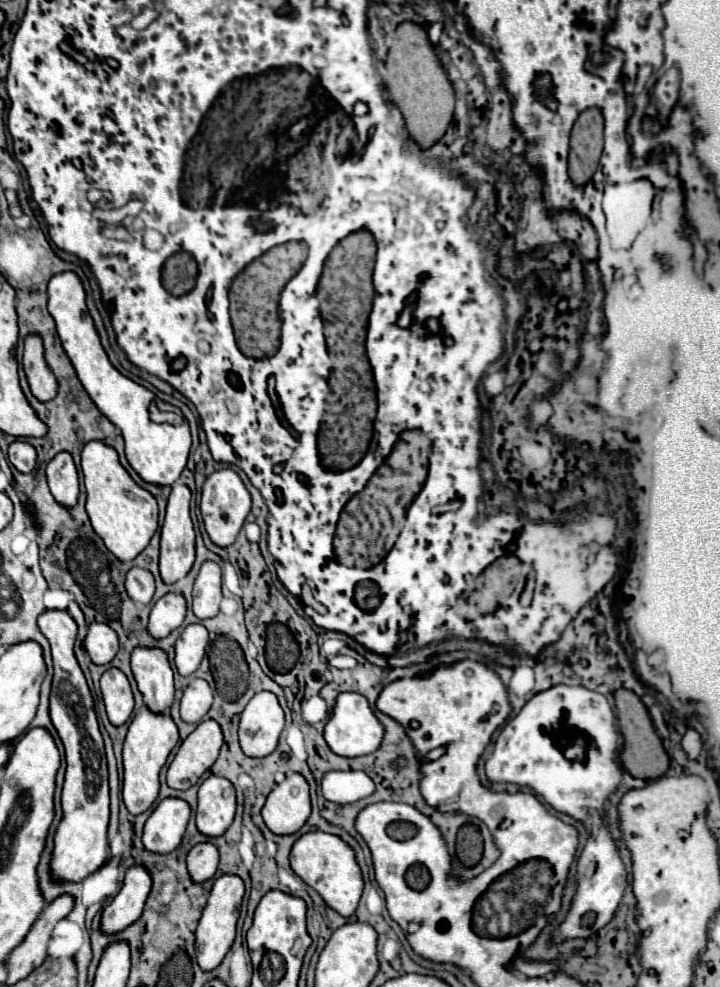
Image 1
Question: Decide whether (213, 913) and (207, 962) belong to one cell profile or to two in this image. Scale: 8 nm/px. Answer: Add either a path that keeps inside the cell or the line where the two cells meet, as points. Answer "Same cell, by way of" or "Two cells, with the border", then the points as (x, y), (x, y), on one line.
Same cell, by way of (212, 938)

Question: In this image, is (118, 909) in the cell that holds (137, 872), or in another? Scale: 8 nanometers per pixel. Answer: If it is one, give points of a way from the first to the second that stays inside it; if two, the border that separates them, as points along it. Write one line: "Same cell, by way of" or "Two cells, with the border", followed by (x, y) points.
Same cell, by way of (139, 893), (133, 910)

